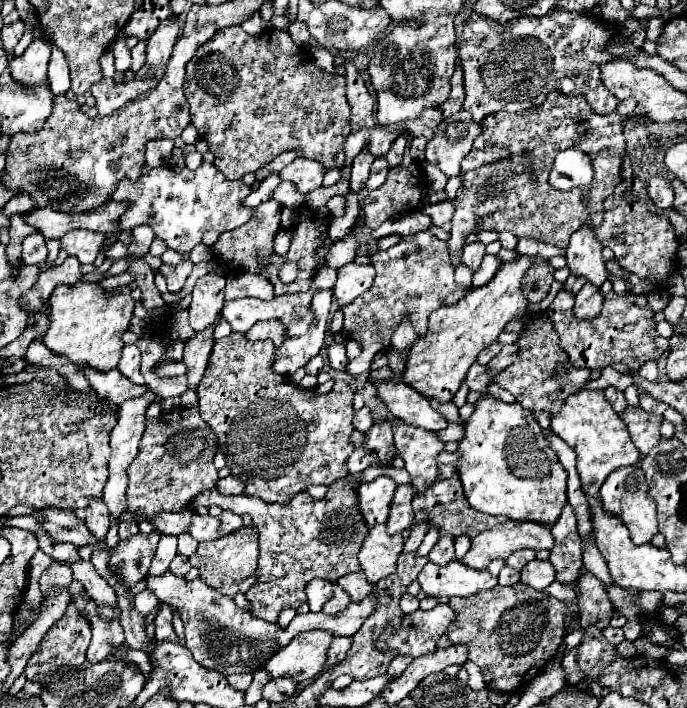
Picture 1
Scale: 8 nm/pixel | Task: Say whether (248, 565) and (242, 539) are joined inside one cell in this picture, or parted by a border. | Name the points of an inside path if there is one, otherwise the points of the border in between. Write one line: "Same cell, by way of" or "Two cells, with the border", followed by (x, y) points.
Same cell, by way of (242, 552)

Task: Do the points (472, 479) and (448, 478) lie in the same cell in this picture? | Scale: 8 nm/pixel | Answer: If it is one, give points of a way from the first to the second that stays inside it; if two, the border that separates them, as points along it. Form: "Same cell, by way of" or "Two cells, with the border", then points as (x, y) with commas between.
Two cells, with the border (458, 453), (457, 470), (469, 504), (479, 512), (493, 516), (503, 515), (508, 520)

